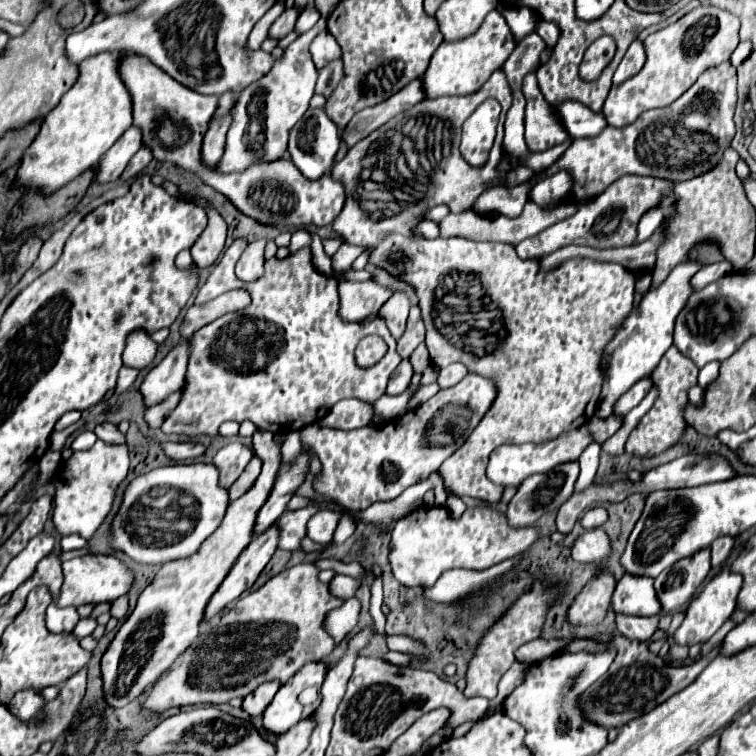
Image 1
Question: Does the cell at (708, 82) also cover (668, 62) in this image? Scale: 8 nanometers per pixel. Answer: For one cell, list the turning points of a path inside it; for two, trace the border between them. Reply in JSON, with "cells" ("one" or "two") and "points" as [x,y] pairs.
{"cells":"two","points":[[645,112],[654,108],[669,106],[672,102],[678,100],[684,92],[687,92],[690,86],[708,68],[730,61]]}

